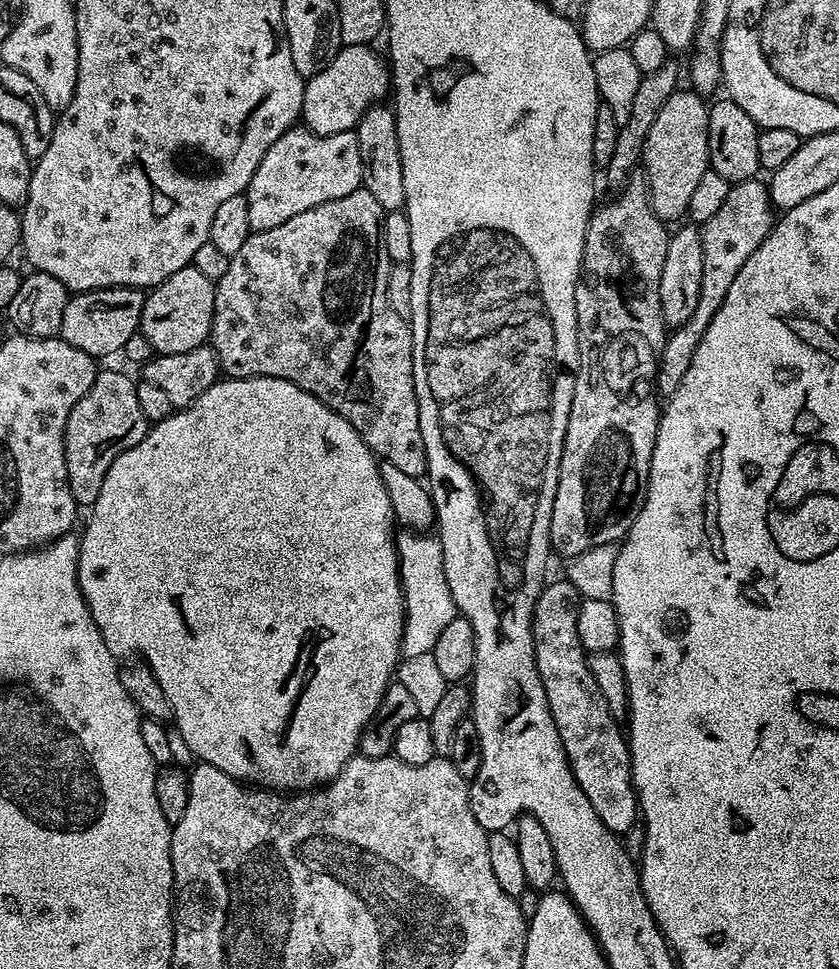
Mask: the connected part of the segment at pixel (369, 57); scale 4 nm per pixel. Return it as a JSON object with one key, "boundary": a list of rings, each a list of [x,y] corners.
{"boundary":[[[346,45],[319,74],[307,77],[302,98],[303,127],[319,136],[351,132],[367,108],[375,108],[390,92],[390,68],[385,57],[369,45]]]}

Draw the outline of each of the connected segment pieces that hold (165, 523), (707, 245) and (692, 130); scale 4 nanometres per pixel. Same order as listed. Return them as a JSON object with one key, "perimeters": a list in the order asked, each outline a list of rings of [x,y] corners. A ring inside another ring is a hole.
{"perimeters":[[[[251,376],[245,380],[221,378],[214,386],[210,386],[210,390],[206,390],[206,394],[199,396],[189,408],[173,411],[170,418],[155,421],[142,438],[142,442],[138,442],[138,446],[130,446],[130,450],[126,450],[126,454],[118,454],[118,458],[114,458],[114,466],[110,466],[110,470],[106,470],[106,478],[102,481],[102,491],[98,493],[98,502],[92,504],[87,516],[88,525],[84,528],[84,536],[79,537],[80,561],[76,567],[76,573],[90,614],[108,645],[136,644],[137,650],[141,652],[137,653],[142,657],[144,663],[152,667],[158,678],[158,686],[162,686],[166,698],[170,698],[174,726],[180,731],[182,738],[186,738],[186,746],[190,746],[197,761],[210,766],[218,766],[218,770],[230,774],[230,778],[235,780],[247,782],[249,785],[259,786],[265,790],[275,790],[281,794],[315,790],[330,783],[343,770],[346,762],[350,762],[350,758],[357,755],[364,727],[370,722],[374,710],[378,710],[378,702],[382,702],[382,694],[389,684],[393,683],[394,677],[397,675],[397,665],[402,660],[404,596],[400,581],[400,560],[396,551],[398,525],[390,506],[390,494],[386,494],[386,486],[382,486],[378,457],[376,453],[368,449],[366,442],[358,434],[358,430],[354,430],[354,426],[350,426],[350,422],[346,422],[346,418],[342,418],[334,410],[330,410],[330,406],[326,406],[321,400],[314,398],[314,394],[294,386],[294,382],[286,382],[282,378],[270,378],[269,376]]],[[[760,178],[743,180],[741,184],[733,184],[730,194],[726,194],[726,203],[722,210],[714,214],[700,228],[700,241],[702,242],[702,290],[698,294],[698,306],[694,314],[679,328],[675,329],[665,339],[664,348],[660,351],[660,367],[656,373],[656,390],[661,397],[667,398],[678,390],[686,370],[690,370],[690,362],[694,359],[694,350],[698,350],[698,342],[702,342],[702,334],[706,326],[718,314],[718,306],[722,306],[722,298],[726,298],[726,290],[738,278],[738,270],[746,266],[746,258],[762,246],[762,242],[770,234],[774,223],[774,205],[768,195],[768,184]]],[[[678,90],[666,98],[650,134],[642,157],[642,172],[648,186],[648,199],[656,217],[665,222],[683,217],[690,206],[690,197],[708,166],[708,110],[705,97],[699,92]]]]}

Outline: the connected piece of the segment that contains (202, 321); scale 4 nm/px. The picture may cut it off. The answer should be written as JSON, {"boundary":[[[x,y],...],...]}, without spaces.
{"boundary":[[[191,266],[178,270],[145,295],[139,332],[150,342],[153,353],[186,354],[211,337],[215,297],[216,285],[206,274]]]}

